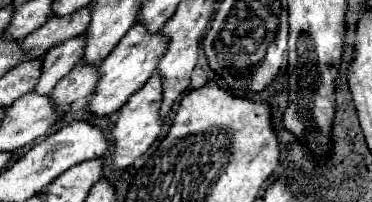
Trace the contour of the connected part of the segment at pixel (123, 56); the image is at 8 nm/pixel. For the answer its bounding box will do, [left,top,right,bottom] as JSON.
[88,24,166,116]

